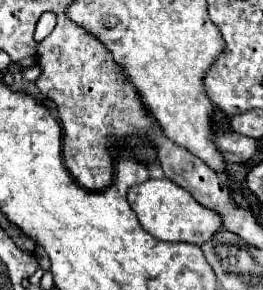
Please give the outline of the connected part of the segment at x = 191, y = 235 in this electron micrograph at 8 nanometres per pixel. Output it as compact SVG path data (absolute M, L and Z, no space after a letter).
M166 177L148 179L140 185L134 185L128 191L128 203L138 215L140 225L160 241L186 241L202 245L220 229L220 217L216 215L216 211L208 211L206 207L202 207L186 189Z

